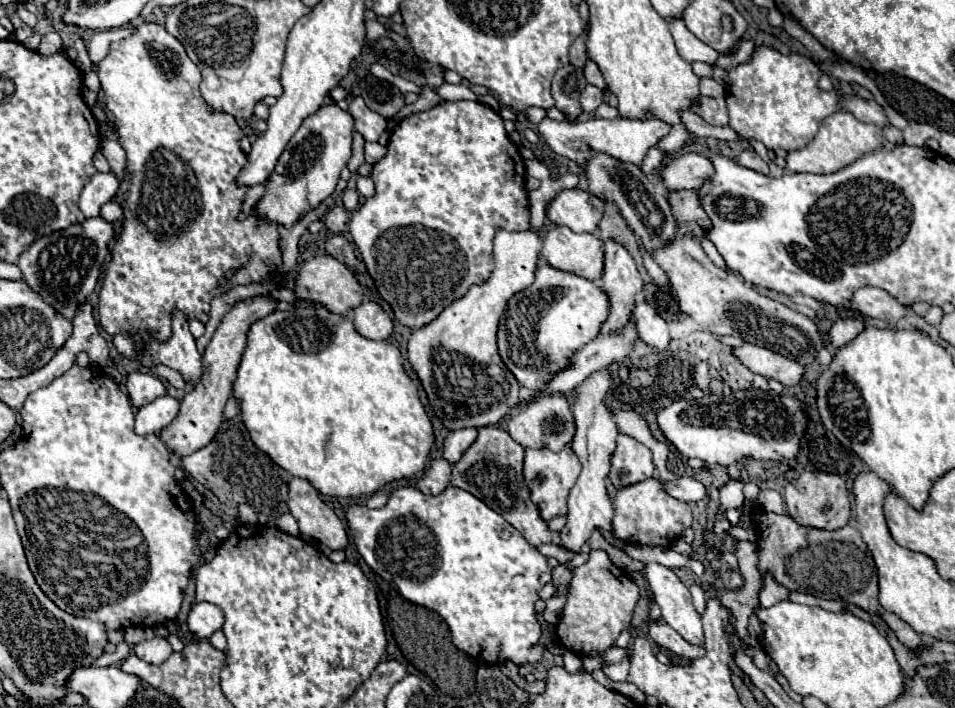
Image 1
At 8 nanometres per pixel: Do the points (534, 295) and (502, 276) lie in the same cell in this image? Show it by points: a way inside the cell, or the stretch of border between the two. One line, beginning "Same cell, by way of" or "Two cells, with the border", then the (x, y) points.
Two cells, with the border (509, 371), (499, 356), (496, 341), (499, 320), (507, 307), (508, 301), (517, 292), (528, 288), (534, 282), (538, 263), (541, 262)

